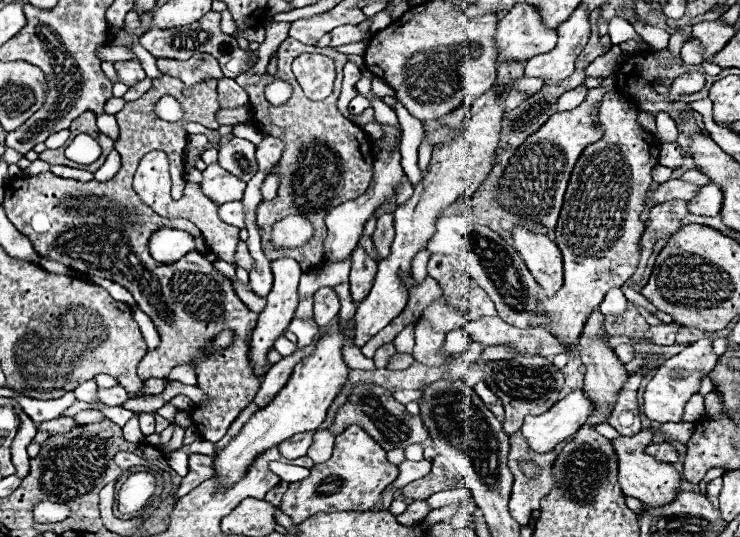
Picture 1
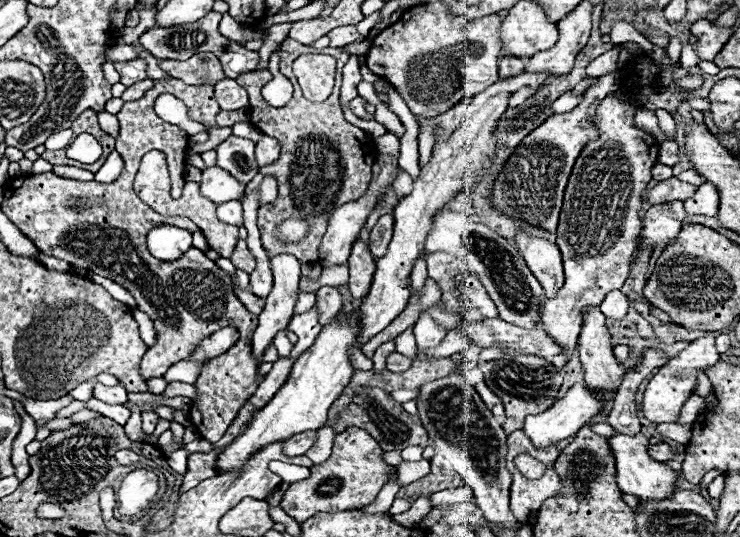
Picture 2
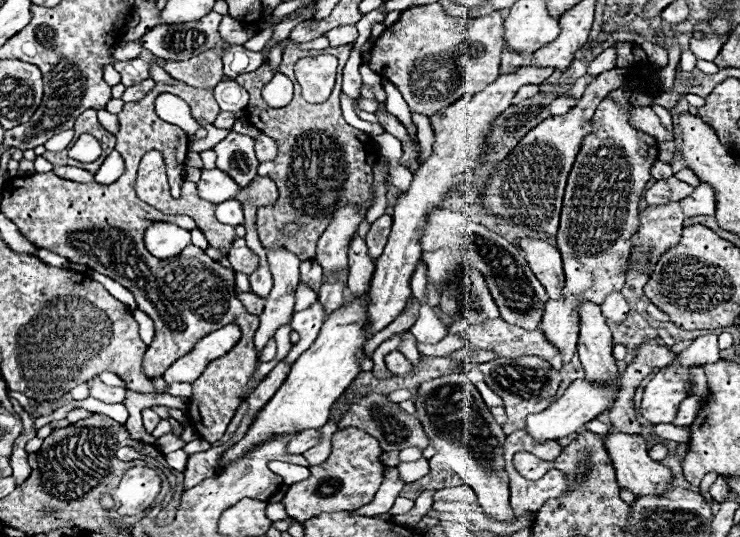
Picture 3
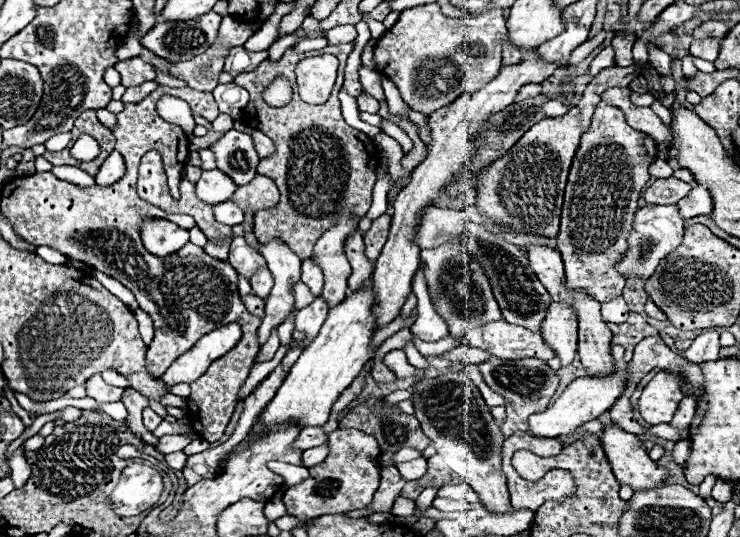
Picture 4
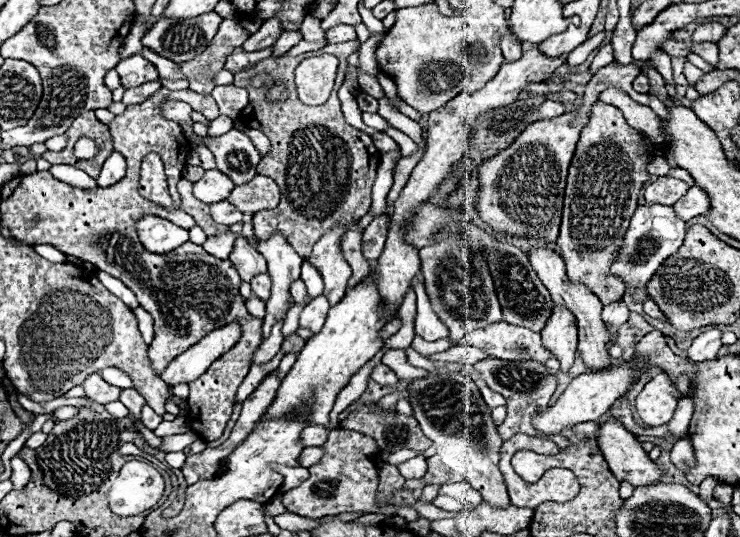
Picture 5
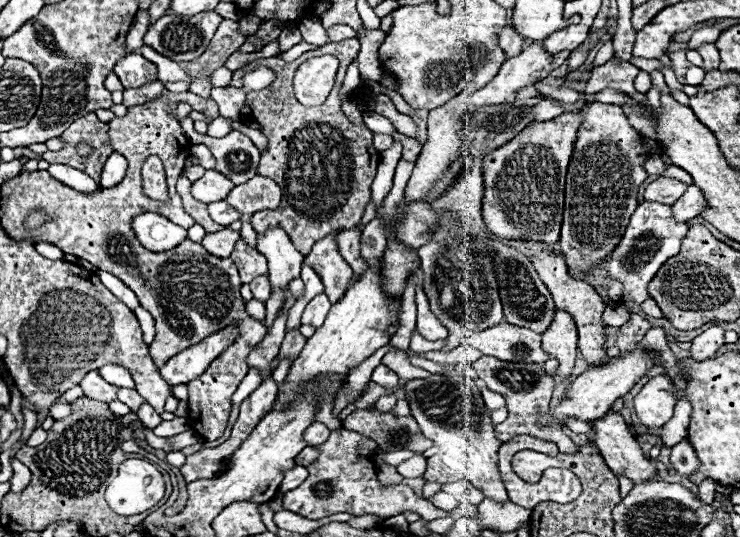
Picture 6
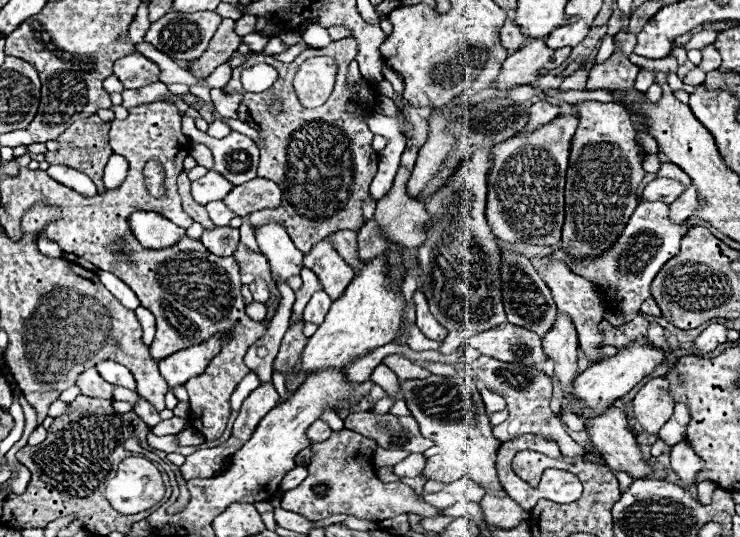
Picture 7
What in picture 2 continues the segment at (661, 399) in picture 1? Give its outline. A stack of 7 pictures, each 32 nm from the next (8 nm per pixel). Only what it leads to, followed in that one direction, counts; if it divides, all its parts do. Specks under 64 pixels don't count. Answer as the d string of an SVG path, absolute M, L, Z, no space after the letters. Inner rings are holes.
M704 336L698 338L694 342L690 342L680 354L676 354L674 358L670 358L660 370L658 374L654 374L654 378L648 382L646 392L644 392L644 400L642 400L642 412L644 416L654 422L654 424L664 424L664 422L676 422L680 416L680 410L684 406L684 402L694 394L698 380L696 380L696 372L698 370L708 370L708 366L714 366L720 360L720 354L716 352L714 346L714 336Z

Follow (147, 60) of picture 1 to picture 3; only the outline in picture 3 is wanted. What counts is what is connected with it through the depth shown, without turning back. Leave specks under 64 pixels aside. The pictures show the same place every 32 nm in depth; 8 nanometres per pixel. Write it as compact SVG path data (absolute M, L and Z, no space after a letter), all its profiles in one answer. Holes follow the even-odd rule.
M155 60L150 62L150 73L155 82L162 82L166 84L176 83L176 80L172 78L166 71L164 71L159 65L157 65Z

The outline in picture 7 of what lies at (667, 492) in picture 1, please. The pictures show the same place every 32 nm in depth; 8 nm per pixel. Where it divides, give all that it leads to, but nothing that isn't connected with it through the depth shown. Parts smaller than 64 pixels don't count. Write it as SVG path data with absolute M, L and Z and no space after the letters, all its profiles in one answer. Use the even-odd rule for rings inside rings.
M608 408L604 414L600 414L596 418L588 418L584 422L586 422L586 428L588 428L588 436L590 436L592 446L600 452L600 456L606 460L606 464L612 470L626 472L632 480L636 480L636 478L648 478L648 474L652 472L652 466L646 460L642 460L642 452L638 448L636 436L630 432L628 420L626 420L626 416L624 416L622 410Z

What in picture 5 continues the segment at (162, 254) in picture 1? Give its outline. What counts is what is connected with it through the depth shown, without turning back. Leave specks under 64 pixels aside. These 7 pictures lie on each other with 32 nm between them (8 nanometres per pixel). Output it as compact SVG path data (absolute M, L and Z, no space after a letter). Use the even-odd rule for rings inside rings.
M144 216L138 220L138 236L144 248L152 254L168 254L188 242L188 230L158 218L158 216Z

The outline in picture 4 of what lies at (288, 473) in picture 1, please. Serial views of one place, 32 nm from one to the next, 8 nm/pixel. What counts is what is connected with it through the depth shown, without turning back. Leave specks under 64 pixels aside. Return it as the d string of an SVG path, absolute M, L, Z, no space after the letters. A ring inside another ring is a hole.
M270 462L268 466L270 466L272 472L280 474L284 478L286 488L298 484L298 480L308 478L308 468L304 468L304 466L288 466L288 464L282 464L282 462Z

